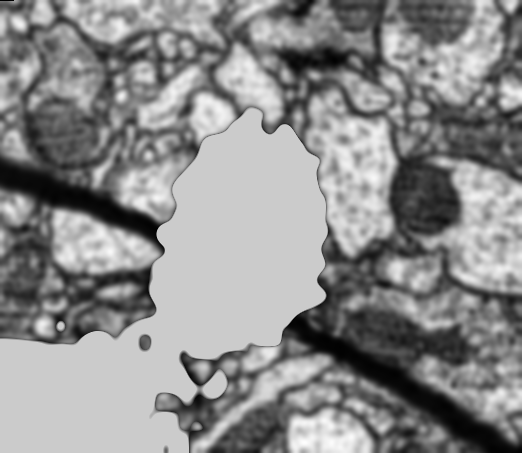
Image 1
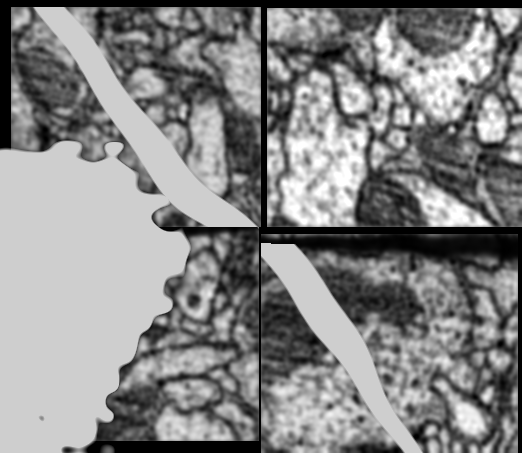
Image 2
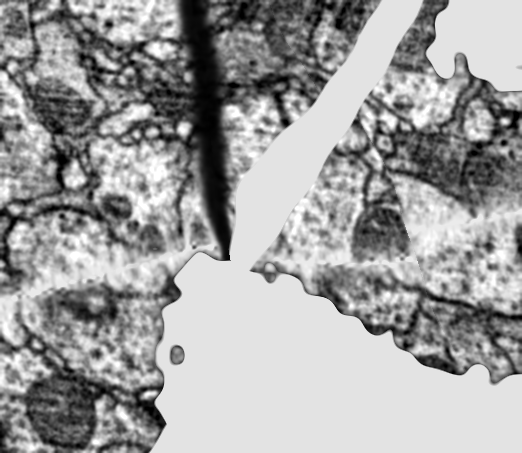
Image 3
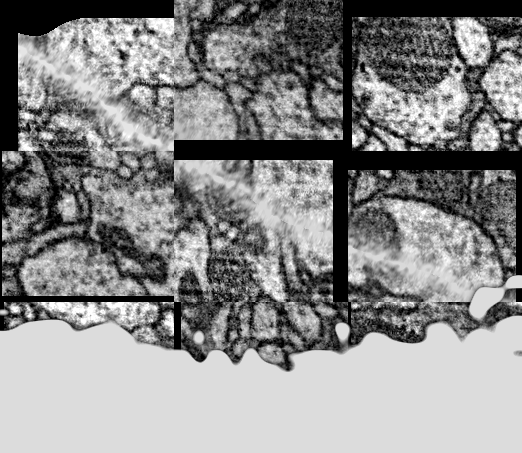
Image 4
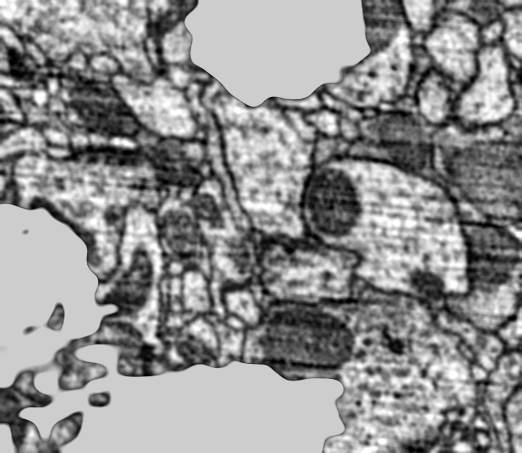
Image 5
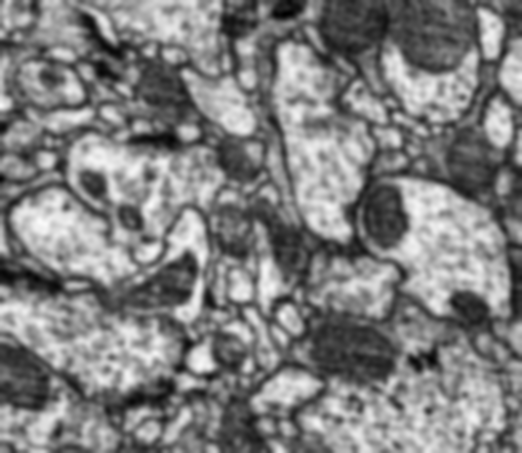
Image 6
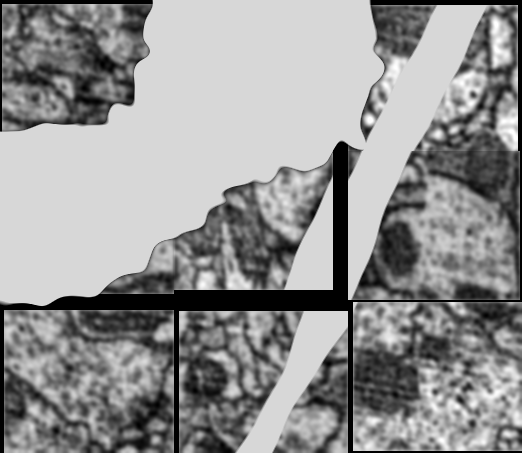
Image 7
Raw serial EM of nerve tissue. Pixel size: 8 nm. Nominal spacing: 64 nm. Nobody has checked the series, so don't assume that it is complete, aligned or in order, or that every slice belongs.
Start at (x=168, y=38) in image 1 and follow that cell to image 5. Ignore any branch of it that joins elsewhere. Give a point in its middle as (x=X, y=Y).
(x=78, y=62)

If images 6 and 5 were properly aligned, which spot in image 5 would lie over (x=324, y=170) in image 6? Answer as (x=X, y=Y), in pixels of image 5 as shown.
(x=264, y=164)

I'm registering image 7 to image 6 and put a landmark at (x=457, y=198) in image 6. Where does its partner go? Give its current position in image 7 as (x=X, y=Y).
(x=473, y=194)

